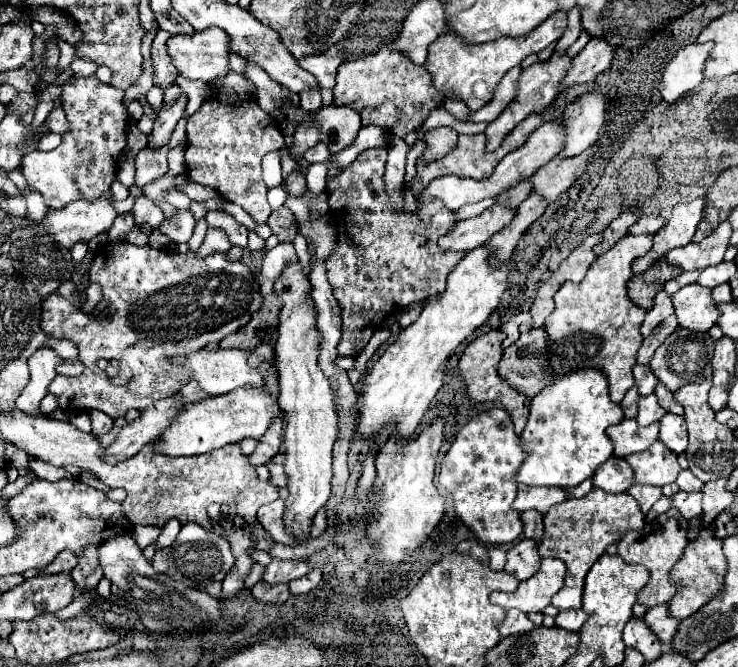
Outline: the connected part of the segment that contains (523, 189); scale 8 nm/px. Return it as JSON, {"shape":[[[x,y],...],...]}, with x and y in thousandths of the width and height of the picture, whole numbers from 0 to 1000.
{"shape":[[[707,268],[702,277],[696,277],[696,280],[691,280],[688,286],[683,286],[683,289],[675,295],[675,304],[686,304],[686,307],[691,307],[691,310],[699,313],[699,310],[718,292],[718,286],[721,286],[718,268]]]}

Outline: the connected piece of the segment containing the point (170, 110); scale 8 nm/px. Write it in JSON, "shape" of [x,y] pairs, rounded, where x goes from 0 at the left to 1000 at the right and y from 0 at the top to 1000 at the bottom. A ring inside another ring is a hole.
{"shape":[[[244,142],[241,151],[233,160],[225,160],[217,166],[217,172],[209,181],[209,193],[201,202],[201,226],[211,226],[220,223],[222,217],[228,217],[228,208],[241,184],[241,178],[249,172],[249,160],[252,160],[252,142]]]}

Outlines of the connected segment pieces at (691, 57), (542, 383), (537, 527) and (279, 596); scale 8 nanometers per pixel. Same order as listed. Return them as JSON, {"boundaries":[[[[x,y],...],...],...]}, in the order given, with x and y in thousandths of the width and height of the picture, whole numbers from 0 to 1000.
{"boundaries":[[[[938,64],[924,70],[913,88],[902,97],[894,139],[900,151],[911,154],[930,136],[946,130],[954,118],[954,94],[959,88],[959,79],[965,76],[965,64]]],[[[732,490],[732,493],[721,493],[715,499],[707,499],[699,514],[694,514],[691,520],[683,523],[683,532],[675,544],[675,556],[678,556],[678,565],[694,583],[699,583],[702,589],[707,589],[710,595],[718,595],[718,598],[724,598],[737,580],[748,577],[753,571],[753,562],[748,559],[748,550],[745,550],[740,496]]],[[[713,766],[713,769],[707,769],[707,781],[710,781],[710,802],[724,808],[726,814],[732,814],[734,799],[737,799],[734,772],[726,766]]],[[[352,871],[352,874],[347,874],[347,877],[339,883],[339,889],[341,889],[350,901],[355,901],[355,904],[382,907],[382,904],[390,898],[393,883],[390,883],[390,877],[358,877],[358,871]]]]}

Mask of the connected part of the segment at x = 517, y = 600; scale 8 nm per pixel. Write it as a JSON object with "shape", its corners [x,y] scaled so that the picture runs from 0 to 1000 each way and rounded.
{"shape":[[[734,838],[732,859],[707,871],[696,889],[667,889],[664,901],[683,913],[705,913],[710,919],[737,916],[762,880],[767,847],[759,838]]]}

